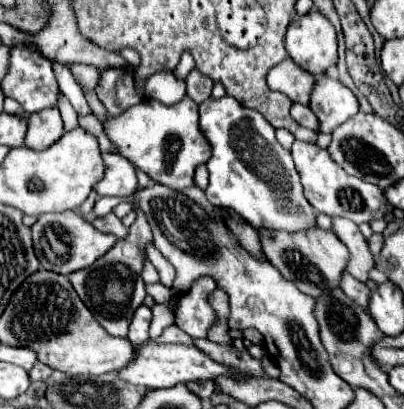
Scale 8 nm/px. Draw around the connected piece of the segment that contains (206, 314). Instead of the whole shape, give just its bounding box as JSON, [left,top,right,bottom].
[175,278,215,338]

